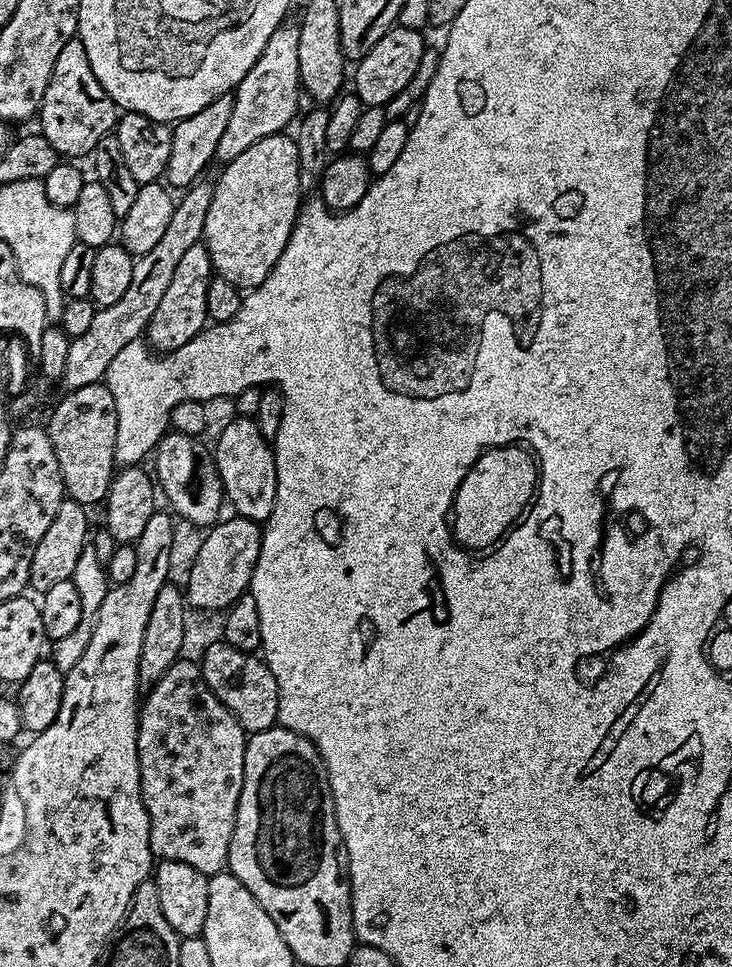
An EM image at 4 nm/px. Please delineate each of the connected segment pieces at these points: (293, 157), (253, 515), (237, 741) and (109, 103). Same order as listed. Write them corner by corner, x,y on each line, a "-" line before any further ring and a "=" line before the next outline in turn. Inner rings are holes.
288,134
262,138
223,168
224,173
214,180
202,242
208,248
215,275
238,289
251,290
274,270
300,215
298,146
=
237,415
220,432
214,444
214,459
227,503
237,517
267,522
276,501
276,453
262,436
255,419
=
179,659
166,674
162,674
160,681
147,689
148,697
143,697
138,708
138,723
136,725
136,753
140,763
140,797
144,799
144,809
148,812
148,825
150,826
150,846
153,857
157,861
173,860
174,862
186,862
186,866
194,866
203,876
215,876
223,872
228,866
230,854
230,838
234,834
234,822
236,821
236,803
242,790
244,781
244,746
246,733
243,726
230,714
230,710
214,695
206,686
204,676
200,672
199,663
=
78,38
66,42
66,46
62,46
62,54
58,54
58,62
54,62
54,74
50,74
46,94
40,103
39,131
61,157
87,157
96,149
98,138
109,135
115,129
117,119
116,103
106,94
98,78
94,78
94,70
90,70
86,46
82,46

